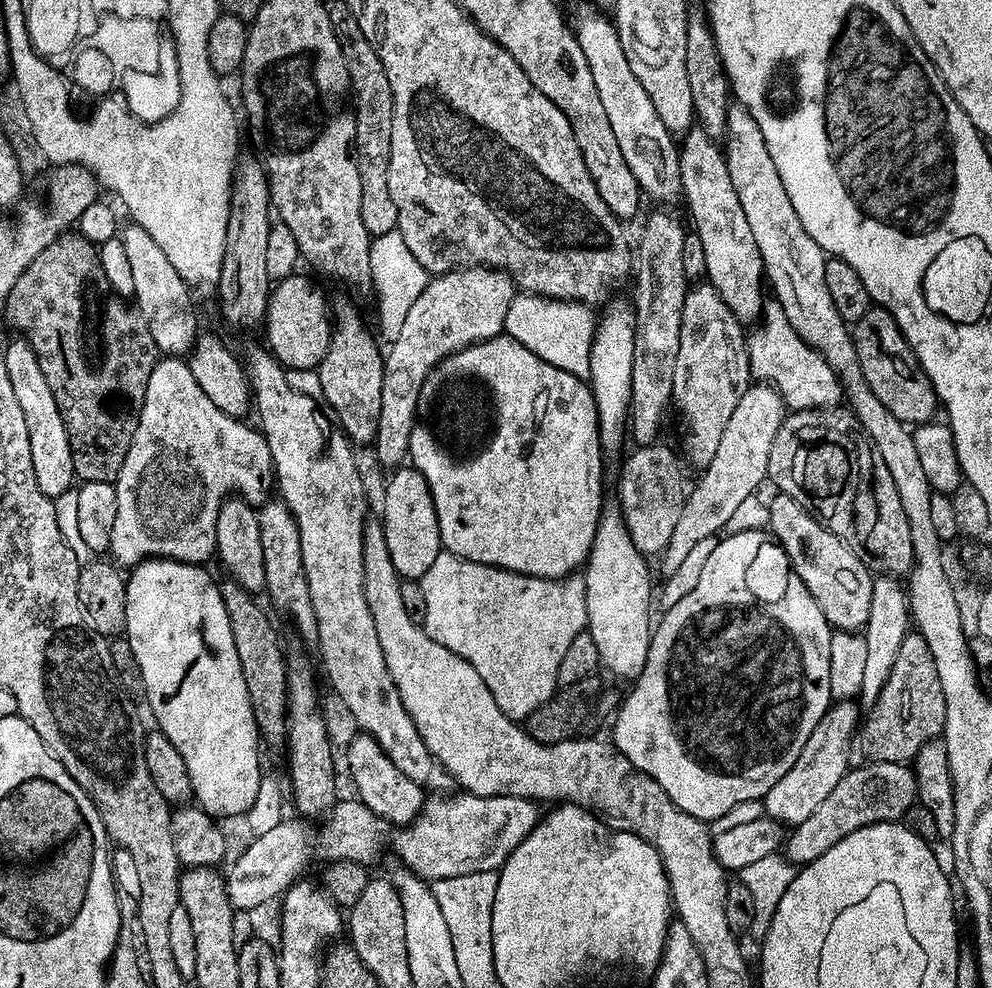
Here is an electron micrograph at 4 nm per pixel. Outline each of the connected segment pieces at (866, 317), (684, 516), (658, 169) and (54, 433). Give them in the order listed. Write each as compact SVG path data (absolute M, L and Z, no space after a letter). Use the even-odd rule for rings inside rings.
M874 306L862 314L851 333L862 366L862 378L866 378L866 386L870 386L874 398L878 398L878 402L882 402L882 406L905 426L929 423L935 417L932 415L938 412L936 391L892 315L885 308Z
M753 383L746 394L742 394L734 414L730 414L730 422L726 422L726 431L718 442L714 459L708 468L699 473L700 481L696 489L687 493L682 514L678 514L678 522L674 526L674 534L670 534L670 542L659 557L665 577L674 574L674 570L685 561L686 554L702 538L723 533L734 510L746 498L761 491L760 483L768 480L770 446L774 446L774 434L778 434L785 415L785 402L770 384Z
M580 4L576 8L574 31L578 46L582 46L582 54L586 54L586 62L590 62L590 74L594 74L594 86L598 86L598 98L602 98L614 139L618 141L622 158L626 158L626 166L630 166L630 174L634 174L641 193L652 200L679 197L680 150L677 141L672 141L675 140L674 134L666 122L658 118L658 110L654 110L650 94L642 90L642 82L634 78L634 70L630 70L630 62L626 62L626 50L622 50L615 23L595 12L590 5Z
M16 338L8 349L3 349L2 354L6 358L6 374L10 374L10 386L14 386L18 406L22 406L22 418L26 418L26 434L30 434L30 458L34 461L34 478L38 478L42 494L53 498L61 496L73 487L74 473L70 442L62 414L58 414L58 402L54 402L54 394L50 394L46 374L42 374L42 366L38 366L38 358L27 340Z

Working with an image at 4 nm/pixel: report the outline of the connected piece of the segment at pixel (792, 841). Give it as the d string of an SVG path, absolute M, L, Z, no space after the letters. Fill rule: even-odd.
M864 762L856 776L854 772L842 777L806 822L791 829L786 840L786 855L797 866L814 862L814 858L826 854L830 846L842 842L846 834L862 830L862 826L899 821L917 800L916 773L907 763Z

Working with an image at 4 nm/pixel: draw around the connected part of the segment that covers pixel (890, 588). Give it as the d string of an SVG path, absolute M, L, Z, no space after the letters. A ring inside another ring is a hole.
M880 574L873 579L870 618L862 629L862 635L866 642L866 667L858 700L861 705L870 706L878 698L882 686L886 686L886 678L890 678L890 669L894 667L894 658L898 658L902 642L910 635L908 594L897 577Z

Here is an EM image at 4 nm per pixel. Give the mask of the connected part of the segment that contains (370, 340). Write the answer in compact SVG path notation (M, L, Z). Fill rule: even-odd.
M340 296L336 301L331 301L330 316L332 341L318 369L324 395L323 403L332 407L342 432L353 445L371 445L376 439L378 414L382 414L382 348L376 345L377 337L374 332L372 337L372 332L364 325L359 310L346 297Z

